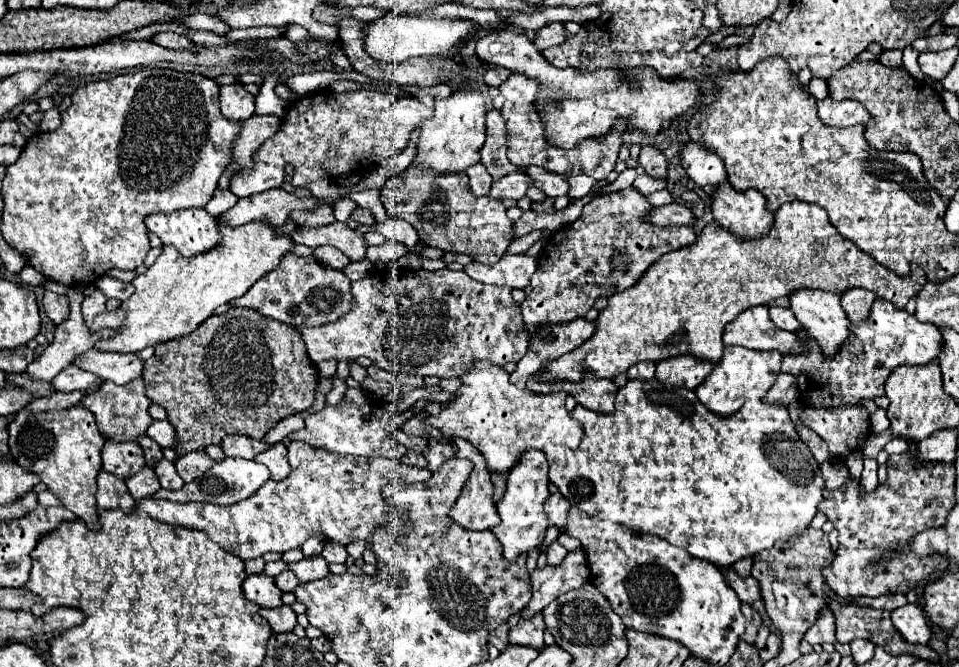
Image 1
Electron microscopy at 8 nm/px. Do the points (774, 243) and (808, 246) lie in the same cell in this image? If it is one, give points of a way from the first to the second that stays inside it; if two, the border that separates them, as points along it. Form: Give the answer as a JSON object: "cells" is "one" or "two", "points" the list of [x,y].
{"cells":"one","points":[[790,252]]}

